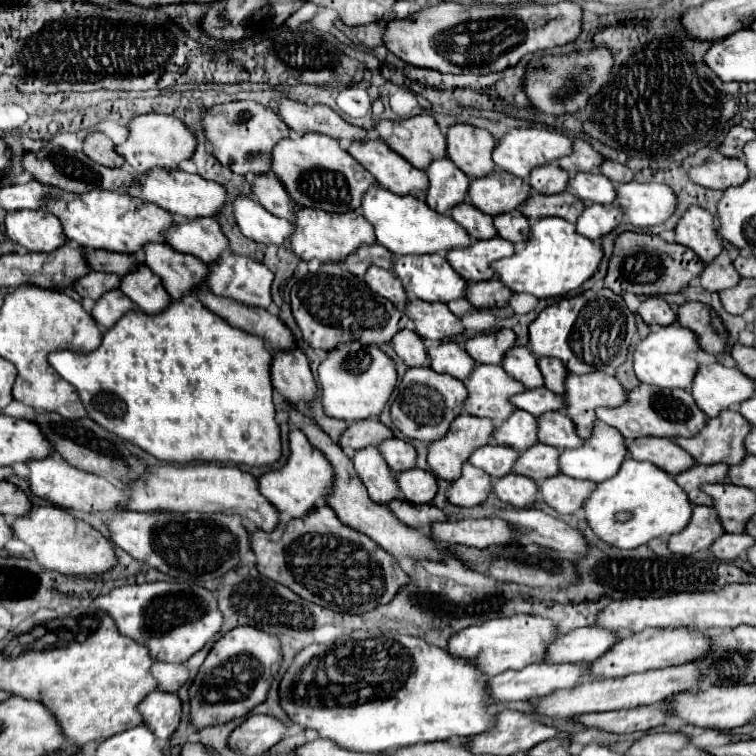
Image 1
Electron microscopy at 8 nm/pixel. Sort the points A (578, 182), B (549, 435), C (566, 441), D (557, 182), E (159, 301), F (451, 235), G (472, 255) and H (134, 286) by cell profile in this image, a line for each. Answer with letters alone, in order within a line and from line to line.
A
B C
D
E H
F
G

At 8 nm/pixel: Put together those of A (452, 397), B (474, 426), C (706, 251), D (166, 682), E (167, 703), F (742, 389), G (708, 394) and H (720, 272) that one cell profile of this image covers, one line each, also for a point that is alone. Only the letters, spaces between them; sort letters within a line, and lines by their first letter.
A
B
C
D
E
F G
H

